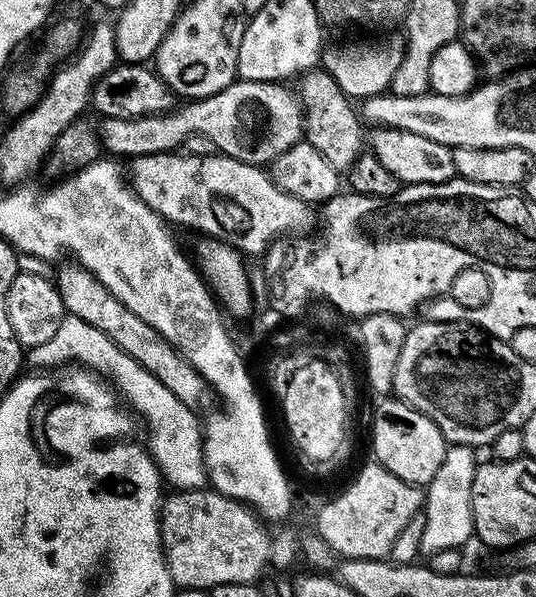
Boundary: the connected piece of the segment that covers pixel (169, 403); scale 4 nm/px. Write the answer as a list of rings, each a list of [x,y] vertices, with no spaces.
[[[67,315],[61,321],[57,333],[45,341],[45,345],[30,348],[29,359],[39,369],[51,369],[56,365],[86,365],[98,373],[104,380],[113,384],[114,390],[121,396],[122,402],[140,420],[148,423],[147,431],[151,434],[149,450],[152,459],[159,466],[159,474],[170,488],[178,490],[198,490],[208,482],[203,457],[203,431],[201,419],[192,408],[187,407],[145,365],[133,361],[129,353],[125,353],[101,329],[93,329],[93,325],[85,325],[77,317]]]

